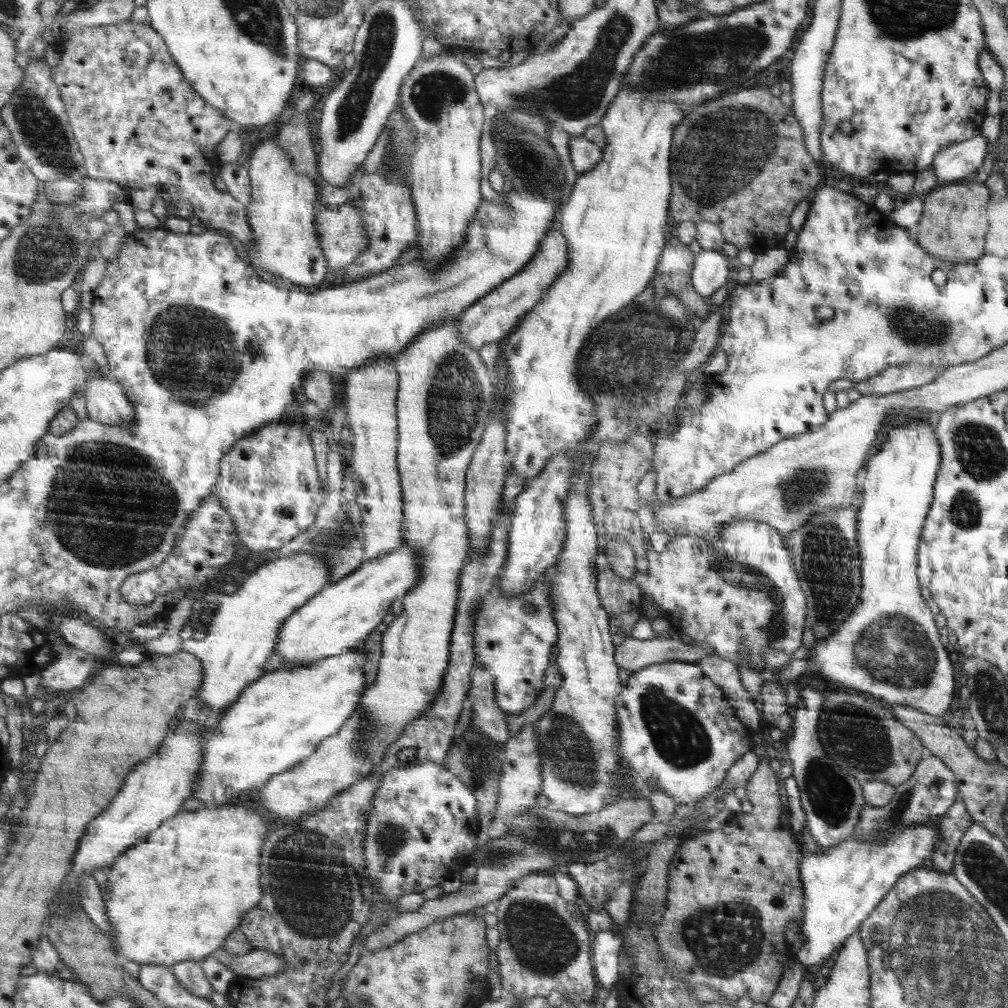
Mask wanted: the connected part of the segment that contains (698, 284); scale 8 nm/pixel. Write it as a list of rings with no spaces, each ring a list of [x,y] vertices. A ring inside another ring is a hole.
[[[701,250],[695,256],[691,286],[699,296],[709,298],[713,292],[727,284],[727,276],[727,258],[721,254],[721,250]]]

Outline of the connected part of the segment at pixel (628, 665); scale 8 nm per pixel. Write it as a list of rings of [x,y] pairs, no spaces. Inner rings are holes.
[[[657,636],[653,640],[627,638],[621,646],[617,646],[613,650],[613,664],[615,664],[615,668],[637,672],[641,668],[647,668],[647,666],[653,666],[653,664],[661,664],[661,662],[695,662],[699,658],[713,656],[713,654],[715,652],[711,652],[709,644],[695,644],[693,642],[693,646],[689,646],[689,644],[683,644],[679,638],[677,640],[671,640],[669,636]]]

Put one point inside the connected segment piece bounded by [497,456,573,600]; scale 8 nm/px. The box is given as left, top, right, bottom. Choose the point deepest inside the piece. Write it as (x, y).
(537, 535)

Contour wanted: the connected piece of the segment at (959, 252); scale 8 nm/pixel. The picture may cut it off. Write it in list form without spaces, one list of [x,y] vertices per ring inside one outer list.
[[[973,180],[939,186],[929,190],[923,196],[923,212],[917,222],[917,236],[919,246],[935,260],[949,262],[949,264],[971,264],[985,254],[985,232],[989,222],[985,220],[985,204],[989,198],[989,190],[983,184]]]

